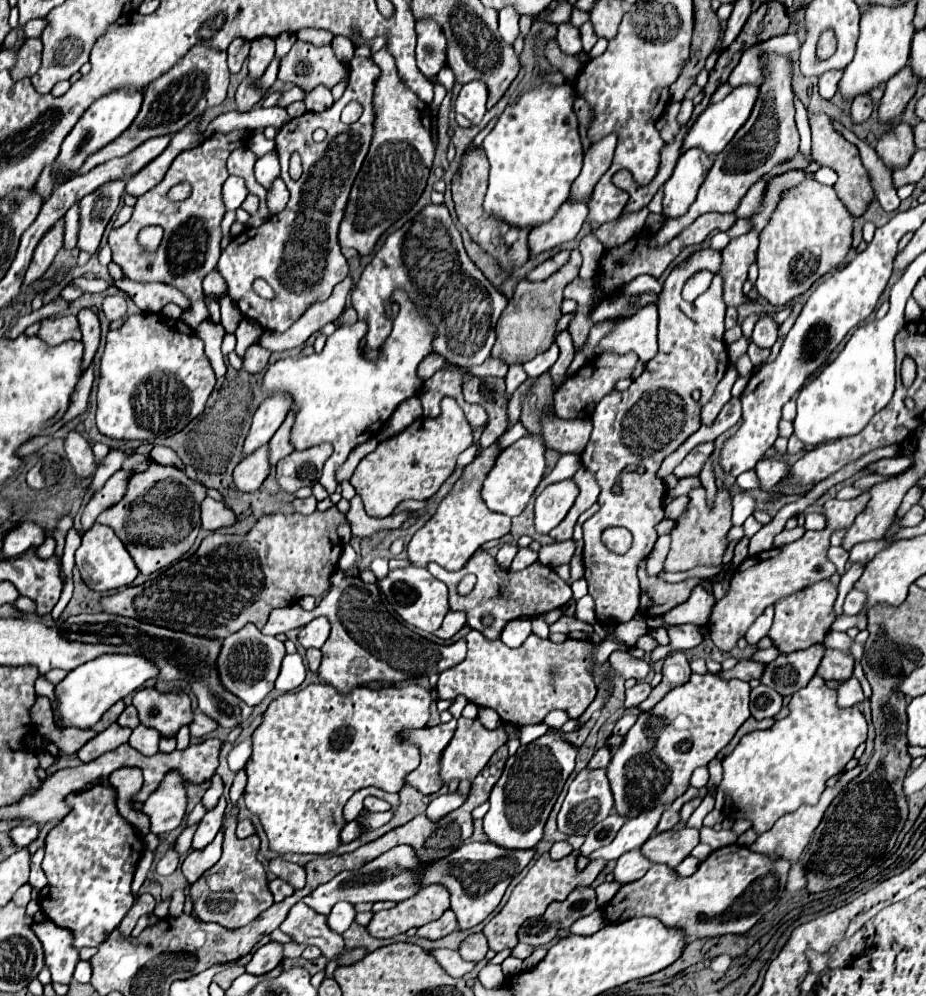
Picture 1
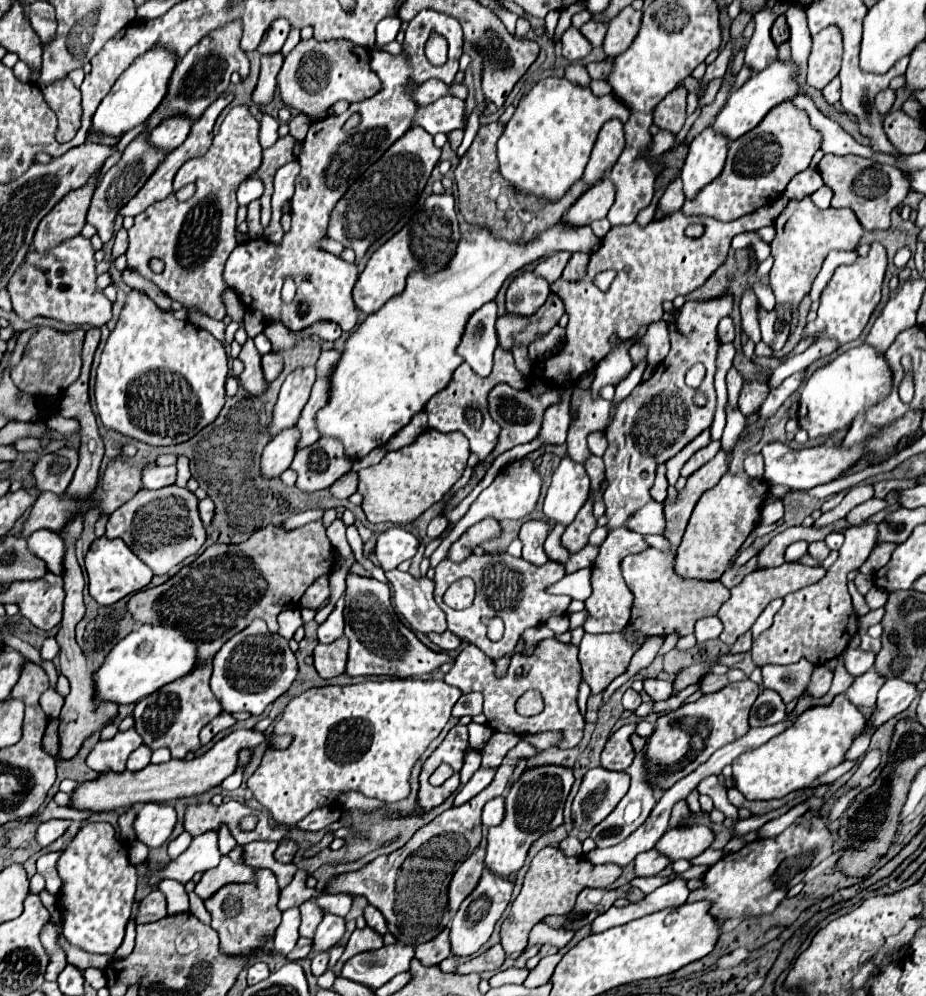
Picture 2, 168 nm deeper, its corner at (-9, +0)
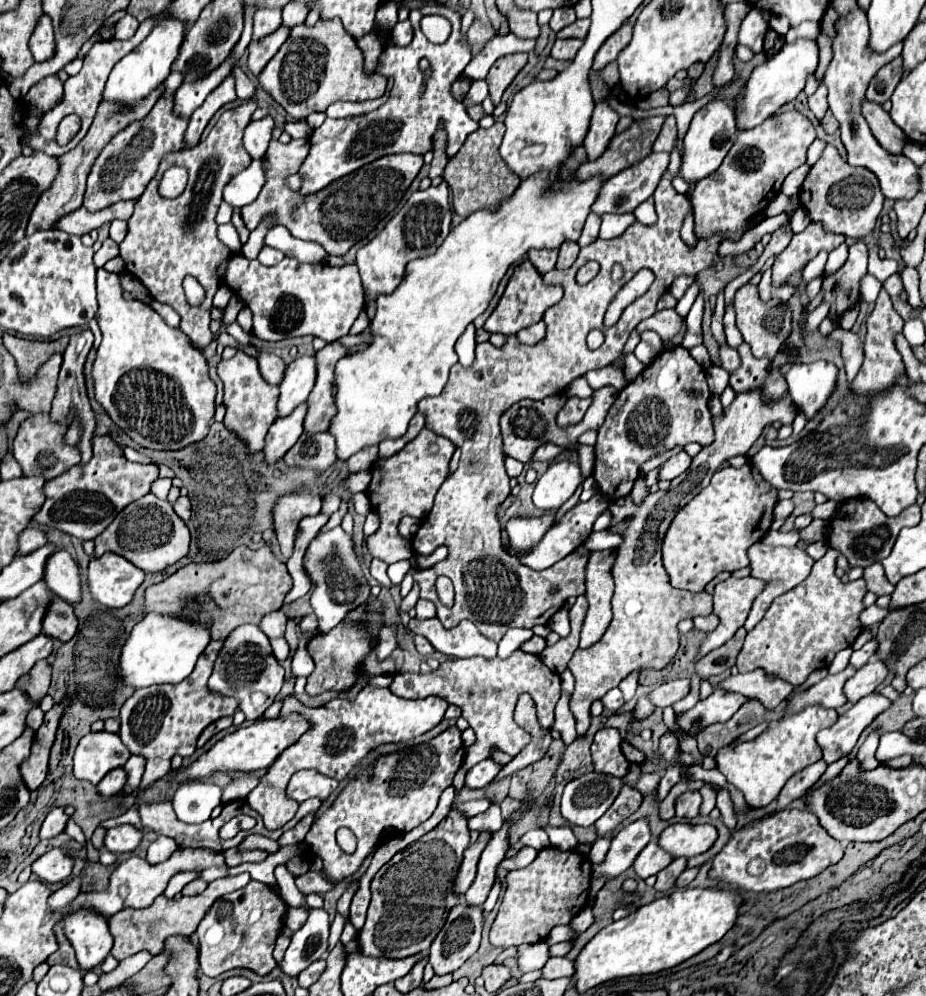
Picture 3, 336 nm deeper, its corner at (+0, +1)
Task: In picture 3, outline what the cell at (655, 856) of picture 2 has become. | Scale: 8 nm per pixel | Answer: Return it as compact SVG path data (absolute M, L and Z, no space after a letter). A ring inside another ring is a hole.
M653 839L653 841L639 853L633 869L635 869L635 873L637 873L641 879L647 879L647 877L651 877L651 875L657 875L657 873L659 873L661 869L665 869L671 861L673 861L673 857L671 857L667 851L663 851L663 849L657 845L657 841Z

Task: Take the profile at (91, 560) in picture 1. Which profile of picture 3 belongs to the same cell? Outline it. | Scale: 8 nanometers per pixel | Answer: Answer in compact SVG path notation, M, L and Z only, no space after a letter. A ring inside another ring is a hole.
M105 553L99 559L93 557L89 563L89 591L95 601L111 609L129 605L143 579L145 573L141 569L115 553Z

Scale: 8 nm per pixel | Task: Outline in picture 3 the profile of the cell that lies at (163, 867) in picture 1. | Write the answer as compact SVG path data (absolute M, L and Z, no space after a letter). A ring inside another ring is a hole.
M159 837L155 843L149 845L149 849L147 849L147 859L149 859L151 863L167 861L167 859L173 855L175 849L177 849L177 843L175 843L173 839L169 839L169 837Z

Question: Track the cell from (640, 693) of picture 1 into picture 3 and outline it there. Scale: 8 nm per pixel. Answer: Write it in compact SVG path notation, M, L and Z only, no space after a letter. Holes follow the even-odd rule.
M615 687L615 689L611 689L609 693L605 693L605 697L601 699L601 703L603 703L603 707L605 709L609 709L609 711L619 711L621 707L623 707L623 695L621 695L621 691Z

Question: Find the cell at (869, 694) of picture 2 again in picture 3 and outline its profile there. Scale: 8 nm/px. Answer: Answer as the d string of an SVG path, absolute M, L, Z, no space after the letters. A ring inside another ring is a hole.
M871 657L857 673L845 683L845 695L851 703L857 703L861 697L873 693L887 677L887 667L881 663L881 659Z

